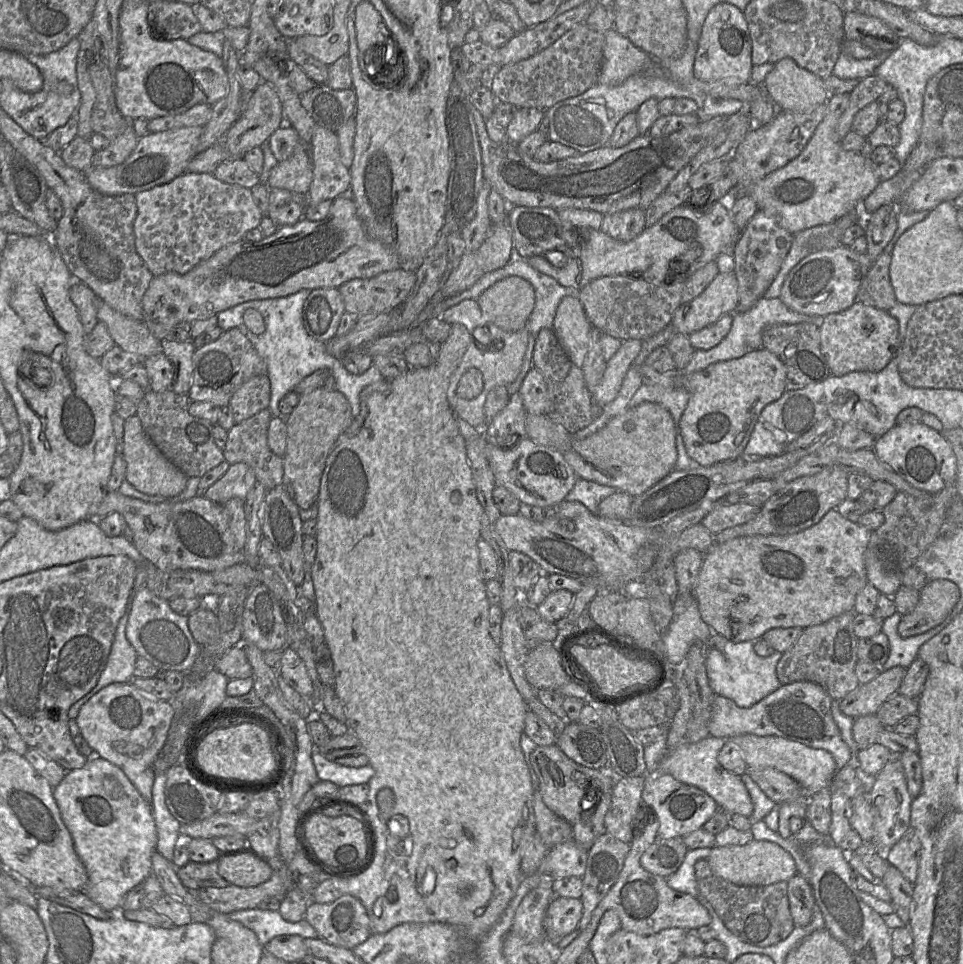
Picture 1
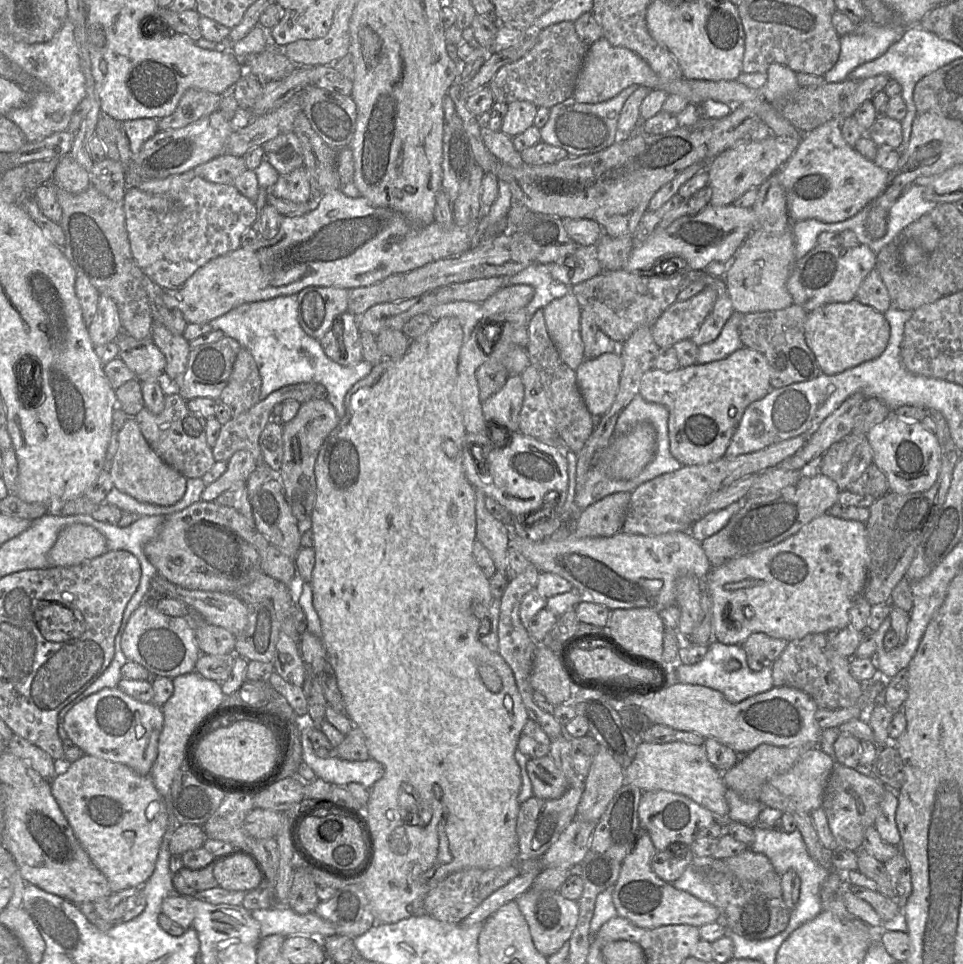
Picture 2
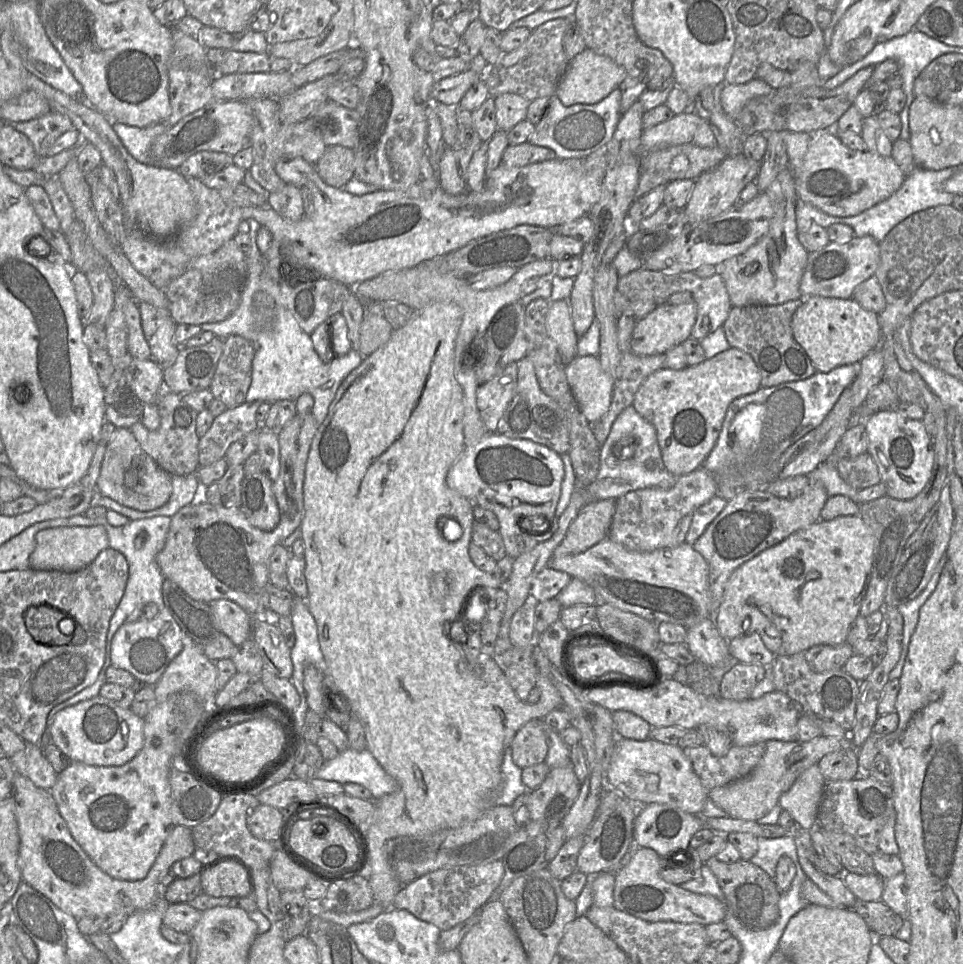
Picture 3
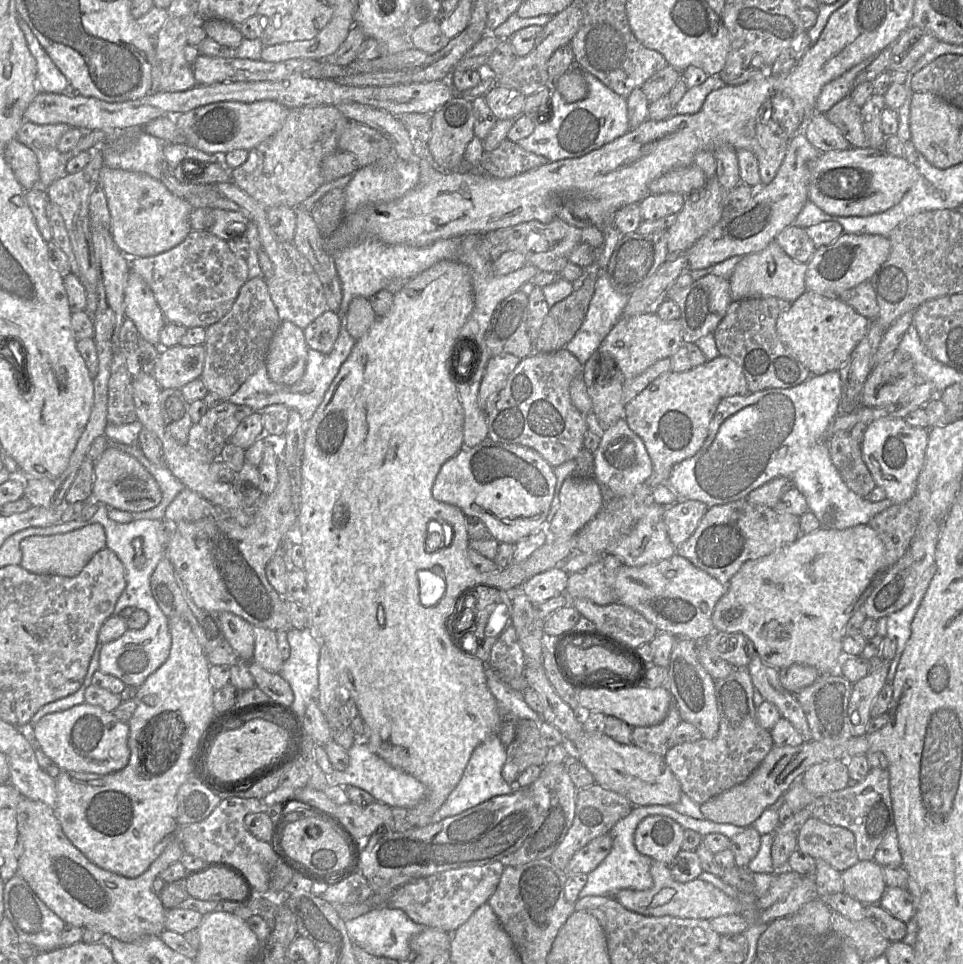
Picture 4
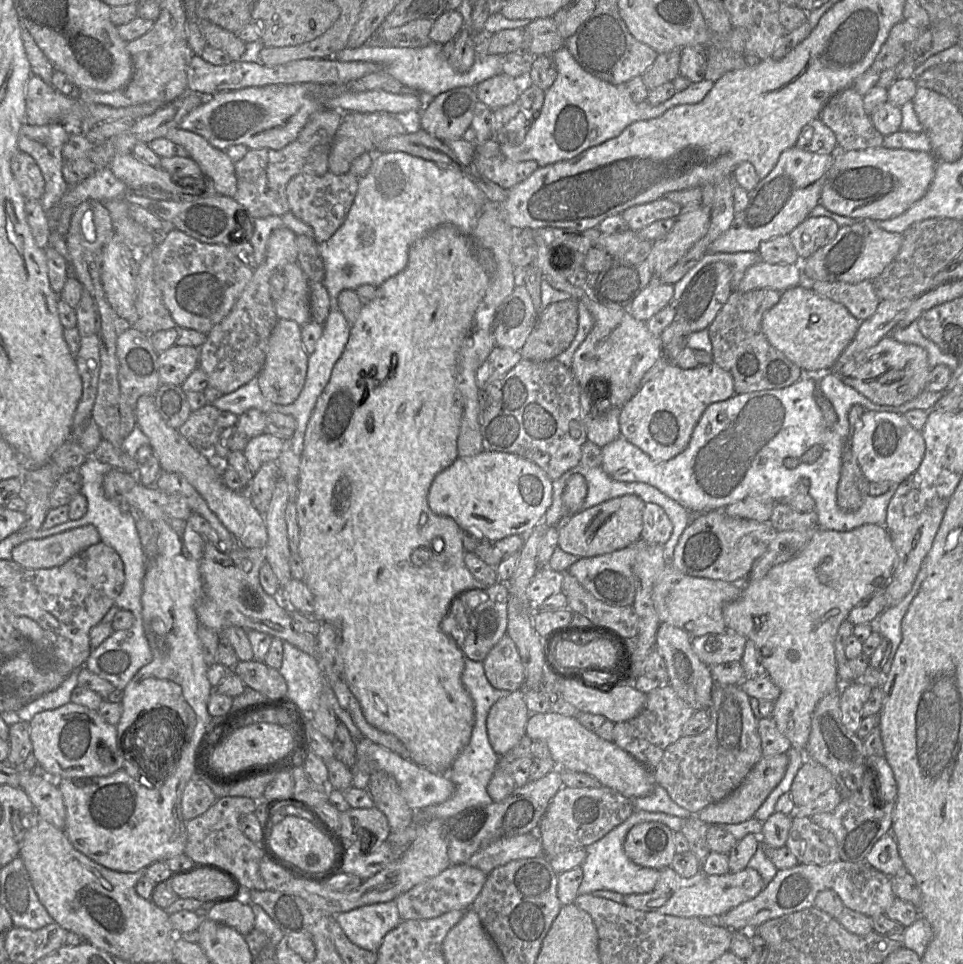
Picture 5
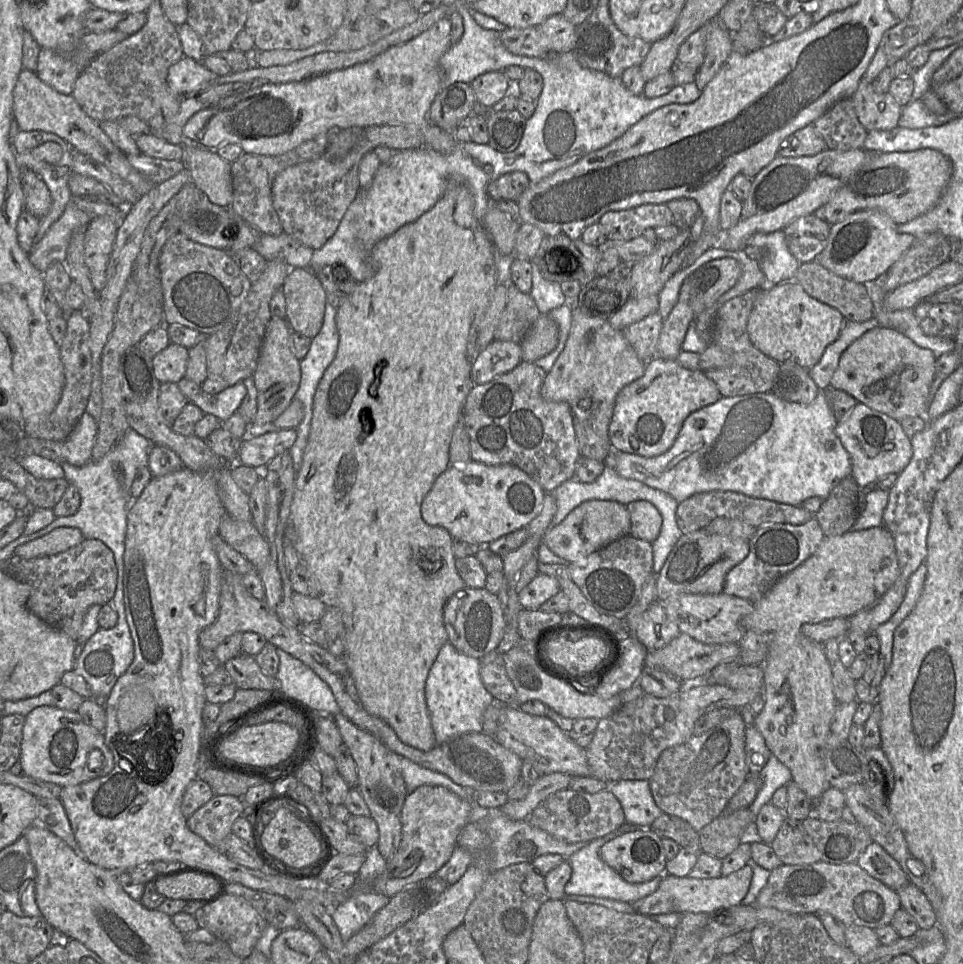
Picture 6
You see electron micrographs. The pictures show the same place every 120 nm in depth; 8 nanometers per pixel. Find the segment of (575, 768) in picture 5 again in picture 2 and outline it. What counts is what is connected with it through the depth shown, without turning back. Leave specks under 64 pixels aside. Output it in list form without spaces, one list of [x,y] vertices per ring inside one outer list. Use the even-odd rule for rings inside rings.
[[[639,741],[634,760],[624,769],[625,783],[635,785],[642,791],[664,790],[684,795],[720,815],[728,815],[729,812],[725,799],[727,787],[723,781],[723,772],[717,770],[708,760],[703,745]]]

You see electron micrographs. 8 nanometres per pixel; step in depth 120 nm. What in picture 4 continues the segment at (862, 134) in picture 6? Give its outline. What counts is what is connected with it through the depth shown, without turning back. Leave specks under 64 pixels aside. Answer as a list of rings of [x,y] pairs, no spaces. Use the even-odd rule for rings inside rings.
[[[850,94],[837,102],[826,116],[850,142],[851,147],[870,147],[863,131],[861,107],[855,104]]]

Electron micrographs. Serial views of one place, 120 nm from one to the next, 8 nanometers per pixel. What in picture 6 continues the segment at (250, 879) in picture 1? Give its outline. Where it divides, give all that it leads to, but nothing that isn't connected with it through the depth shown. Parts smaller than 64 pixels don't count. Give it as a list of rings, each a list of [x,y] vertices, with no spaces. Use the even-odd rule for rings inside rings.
[[[199,872],[154,879],[157,892],[166,899],[185,901],[208,899],[223,890],[223,883]]]

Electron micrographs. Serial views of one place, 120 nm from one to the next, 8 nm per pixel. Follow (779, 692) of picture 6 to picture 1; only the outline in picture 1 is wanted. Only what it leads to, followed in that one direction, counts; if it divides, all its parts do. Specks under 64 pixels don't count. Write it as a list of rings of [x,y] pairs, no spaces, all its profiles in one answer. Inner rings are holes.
[[[837,509],[829,510],[821,520],[790,535],[755,535],[713,544],[704,554],[703,563],[693,589],[701,619],[713,634],[727,640],[755,642],[774,628],[807,629],[853,610],[856,595],[868,582],[863,555],[871,530],[844,518]]]

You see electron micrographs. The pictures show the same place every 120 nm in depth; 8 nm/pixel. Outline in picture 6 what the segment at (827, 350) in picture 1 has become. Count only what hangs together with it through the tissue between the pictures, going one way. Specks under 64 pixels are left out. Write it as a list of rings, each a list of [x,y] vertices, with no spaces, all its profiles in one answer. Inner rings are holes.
[[[791,280],[776,285],[765,285],[758,290],[748,319],[747,332],[754,346],[765,355],[779,363],[790,361],[808,370],[818,363],[826,347],[838,338],[845,321],[838,310],[811,297],[799,283]]]

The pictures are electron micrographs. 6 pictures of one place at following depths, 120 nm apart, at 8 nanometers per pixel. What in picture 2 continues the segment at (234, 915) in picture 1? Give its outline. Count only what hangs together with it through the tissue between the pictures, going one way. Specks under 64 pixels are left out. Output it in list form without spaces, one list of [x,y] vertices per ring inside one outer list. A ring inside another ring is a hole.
[[[276,905],[269,909],[256,909],[250,913],[260,925],[261,938],[279,934],[283,937],[307,935],[323,939],[337,934],[335,926],[314,911],[298,914],[288,906]]]

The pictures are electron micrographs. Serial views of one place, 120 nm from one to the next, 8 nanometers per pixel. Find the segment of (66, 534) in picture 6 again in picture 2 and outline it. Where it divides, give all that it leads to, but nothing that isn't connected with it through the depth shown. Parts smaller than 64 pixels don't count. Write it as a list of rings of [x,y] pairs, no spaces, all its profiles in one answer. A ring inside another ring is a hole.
[[[72,524],[58,535],[47,554],[50,567],[76,566],[106,553],[105,537],[94,527]]]

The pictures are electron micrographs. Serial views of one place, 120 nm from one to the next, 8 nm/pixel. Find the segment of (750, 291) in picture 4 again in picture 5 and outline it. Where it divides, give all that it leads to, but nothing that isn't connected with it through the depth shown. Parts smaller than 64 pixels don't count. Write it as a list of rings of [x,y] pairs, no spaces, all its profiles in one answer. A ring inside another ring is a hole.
[[[762,260],[749,267],[736,290],[773,289],[783,292],[803,282],[801,263],[769,264]]]

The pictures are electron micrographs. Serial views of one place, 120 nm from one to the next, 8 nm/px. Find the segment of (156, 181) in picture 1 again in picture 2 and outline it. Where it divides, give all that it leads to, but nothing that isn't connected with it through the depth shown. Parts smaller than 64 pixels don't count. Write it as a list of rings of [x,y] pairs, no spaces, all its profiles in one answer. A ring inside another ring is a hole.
[[[216,110],[185,127],[158,131],[143,144],[140,152],[133,156],[128,165],[127,187],[135,187],[141,180],[163,179],[184,173],[217,156],[226,154],[226,143],[235,128],[234,124]]]

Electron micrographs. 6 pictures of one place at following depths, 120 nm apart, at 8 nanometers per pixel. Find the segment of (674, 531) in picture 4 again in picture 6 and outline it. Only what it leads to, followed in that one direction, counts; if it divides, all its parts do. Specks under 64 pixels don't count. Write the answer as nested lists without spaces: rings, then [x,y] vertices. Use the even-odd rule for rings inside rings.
[[[636,500],[626,505],[630,513],[630,535],[652,543],[659,535],[662,517],[648,501]]]

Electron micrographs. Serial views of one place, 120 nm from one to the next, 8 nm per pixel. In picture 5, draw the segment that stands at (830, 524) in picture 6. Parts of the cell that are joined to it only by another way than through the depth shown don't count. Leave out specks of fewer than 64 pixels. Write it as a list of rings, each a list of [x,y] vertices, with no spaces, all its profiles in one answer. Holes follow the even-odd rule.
[[[849,446],[842,455],[841,475],[837,487],[837,505],[846,513],[857,511],[868,495],[870,482],[863,475],[861,468]]]

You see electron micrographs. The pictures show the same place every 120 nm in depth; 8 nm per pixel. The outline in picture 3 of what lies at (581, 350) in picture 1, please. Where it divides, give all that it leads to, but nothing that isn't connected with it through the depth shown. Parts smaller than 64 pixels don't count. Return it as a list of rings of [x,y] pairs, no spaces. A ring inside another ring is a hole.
[[[568,300],[550,302],[546,314],[546,330],[548,336],[555,342],[564,364],[578,355],[579,337],[574,329]]]

